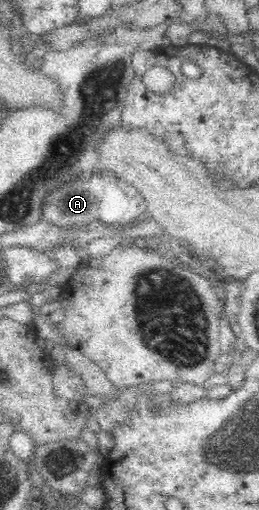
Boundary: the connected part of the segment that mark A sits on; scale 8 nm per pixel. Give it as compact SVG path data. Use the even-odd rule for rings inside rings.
M103 172L103 174L89 174L89 180L69 180L65 186L59 186L57 190L53 190L45 202L43 202L43 214L41 219L51 221L59 227L75 227L79 228L88 225L91 221L105 222L107 225L127 225L134 222L139 214L143 214L147 210L143 195L128 181L119 180L115 174Z

